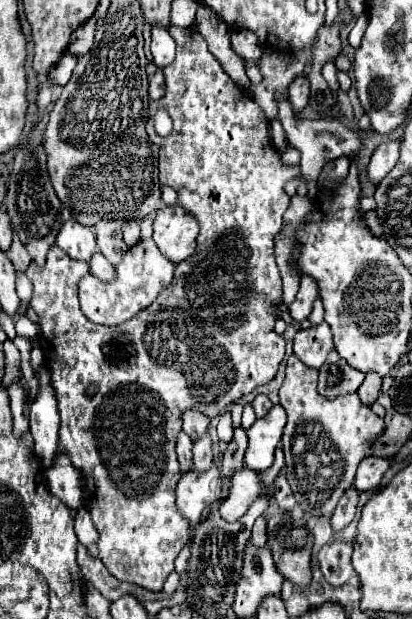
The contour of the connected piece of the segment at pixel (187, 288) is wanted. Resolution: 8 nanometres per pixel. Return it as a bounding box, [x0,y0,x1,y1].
[27,26,299,592]

